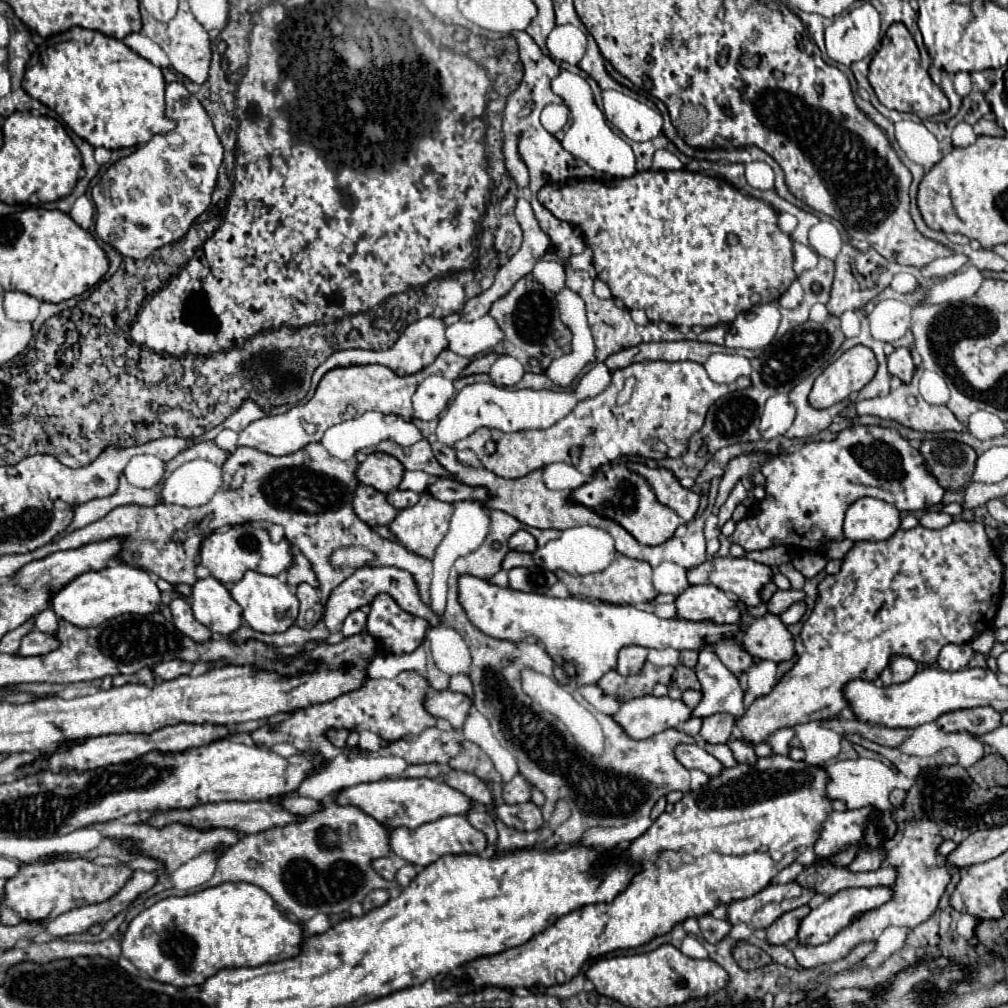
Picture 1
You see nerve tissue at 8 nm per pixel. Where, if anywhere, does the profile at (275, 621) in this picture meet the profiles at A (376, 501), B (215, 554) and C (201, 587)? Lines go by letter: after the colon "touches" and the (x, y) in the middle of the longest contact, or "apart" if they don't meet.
A: apart
B: touches (256, 572)
C: touches (237, 604)

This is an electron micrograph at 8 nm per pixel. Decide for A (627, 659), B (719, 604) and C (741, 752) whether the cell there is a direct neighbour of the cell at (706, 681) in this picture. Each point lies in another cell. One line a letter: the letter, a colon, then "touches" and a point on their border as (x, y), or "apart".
A: apart
B: apart
C: apart

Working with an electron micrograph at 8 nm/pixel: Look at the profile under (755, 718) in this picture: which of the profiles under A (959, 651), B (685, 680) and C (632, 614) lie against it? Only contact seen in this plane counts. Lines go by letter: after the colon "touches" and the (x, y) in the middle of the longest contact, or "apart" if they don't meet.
A: touches (947, 644)
B: apart
C: apart

